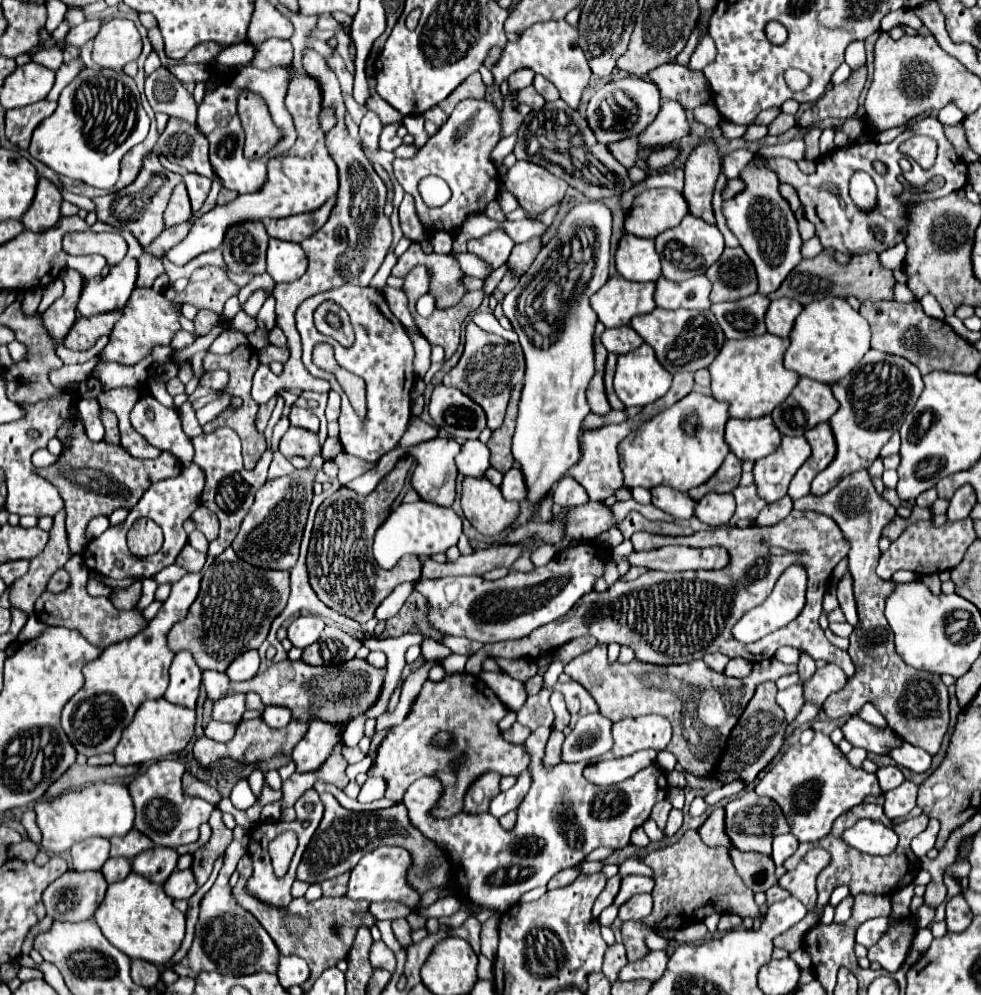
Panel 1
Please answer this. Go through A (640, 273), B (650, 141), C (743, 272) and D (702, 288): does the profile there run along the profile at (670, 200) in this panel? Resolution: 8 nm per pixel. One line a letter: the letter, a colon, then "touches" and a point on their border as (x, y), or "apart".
A: touches (637, 235)
B: apart
C: apart
D: apart

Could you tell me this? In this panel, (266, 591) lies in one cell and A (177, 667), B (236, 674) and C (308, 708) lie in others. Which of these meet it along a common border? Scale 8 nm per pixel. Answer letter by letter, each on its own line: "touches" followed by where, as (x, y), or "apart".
A: touches (192, 657)
B: touches (238, 656)
C: touches (213, 670)

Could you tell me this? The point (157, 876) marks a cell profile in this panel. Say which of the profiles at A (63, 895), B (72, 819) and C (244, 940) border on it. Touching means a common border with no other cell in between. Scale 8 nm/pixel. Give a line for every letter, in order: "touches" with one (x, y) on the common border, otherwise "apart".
A: apart
B: apart
C: apart

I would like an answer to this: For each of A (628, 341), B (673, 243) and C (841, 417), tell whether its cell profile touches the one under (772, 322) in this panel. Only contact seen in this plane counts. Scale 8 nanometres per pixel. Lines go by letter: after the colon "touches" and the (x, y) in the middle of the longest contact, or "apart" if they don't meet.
A: apart
B: apart
C: apart

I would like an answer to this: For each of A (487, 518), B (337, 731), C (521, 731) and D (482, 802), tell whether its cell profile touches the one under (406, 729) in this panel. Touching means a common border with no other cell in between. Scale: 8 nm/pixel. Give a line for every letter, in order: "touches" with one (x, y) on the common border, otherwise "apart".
A: apart
B: apart
C: touches (509, 741)
D: touches (474, 781)

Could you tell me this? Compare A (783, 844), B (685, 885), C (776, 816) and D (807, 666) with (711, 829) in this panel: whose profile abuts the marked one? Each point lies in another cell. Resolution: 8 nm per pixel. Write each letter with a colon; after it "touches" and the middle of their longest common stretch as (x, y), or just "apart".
A: apart
B: touches (709, 845)
C: touches (724, 828)
D: apart

